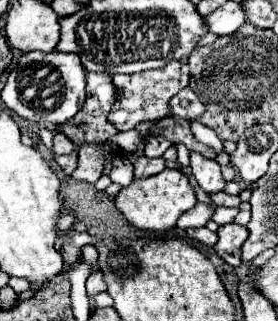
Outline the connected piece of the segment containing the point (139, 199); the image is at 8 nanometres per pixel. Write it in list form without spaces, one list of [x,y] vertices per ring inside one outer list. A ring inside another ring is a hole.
[[[166,168],[148,178],[134,178],[130,186],[118,192],[114,204],[126,216],[126,220],[140,230],[170,230],[176,226],[180,214],[194,208],[196,194],[188,178],[178,168]]]

